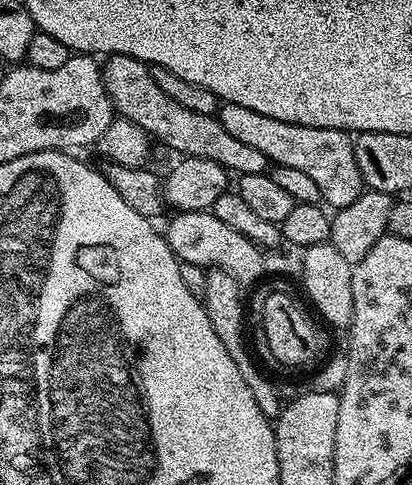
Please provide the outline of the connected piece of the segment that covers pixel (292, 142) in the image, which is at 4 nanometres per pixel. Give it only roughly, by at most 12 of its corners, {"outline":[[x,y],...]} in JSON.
{"outline":[[241,104],[217,117],[271,164],[306,172],[340,210],[363,193],[348,131]]}

